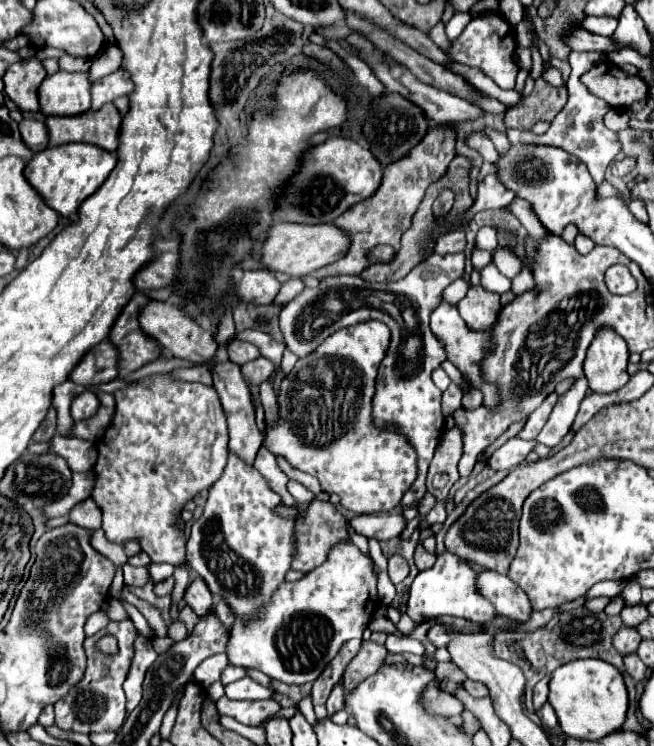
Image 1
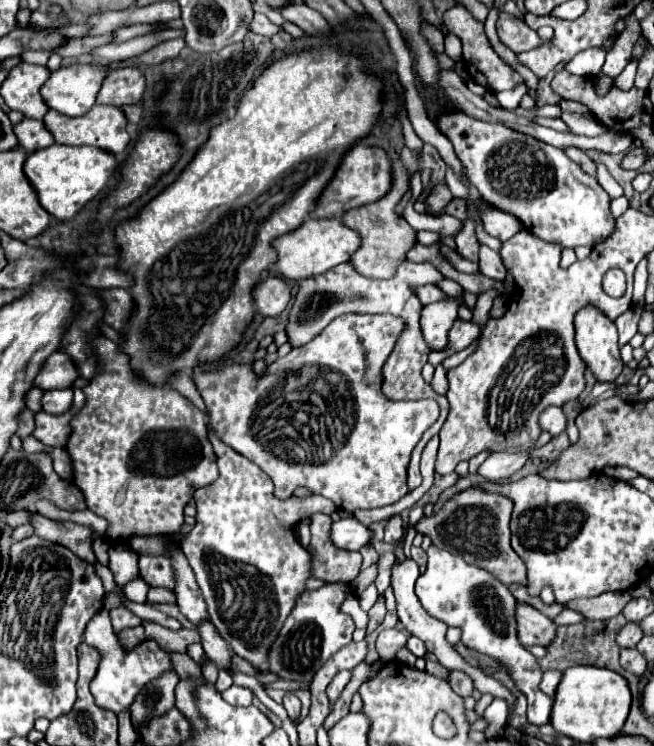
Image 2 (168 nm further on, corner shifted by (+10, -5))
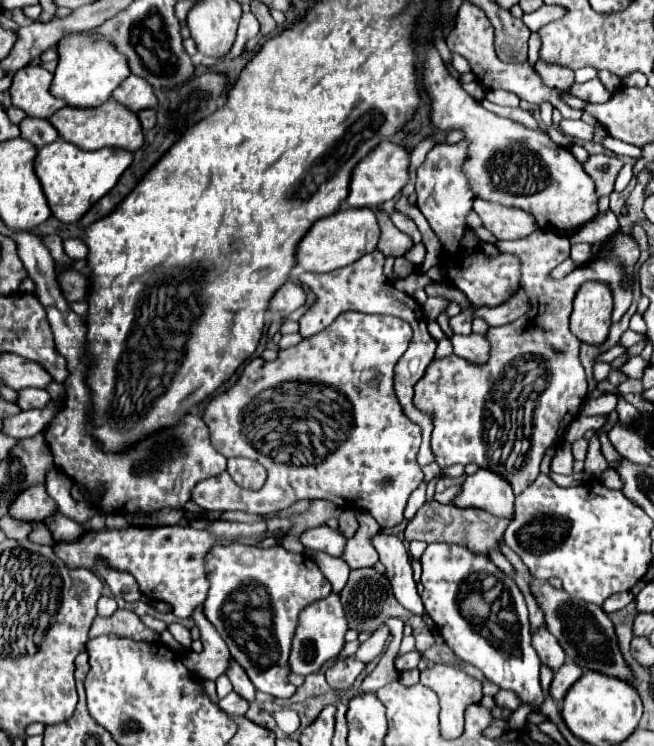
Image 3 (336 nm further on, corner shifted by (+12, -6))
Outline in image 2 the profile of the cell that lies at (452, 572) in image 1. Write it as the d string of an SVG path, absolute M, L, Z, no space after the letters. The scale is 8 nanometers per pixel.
M434 544L428 548L426 554L428 554L426 572L416 580L416 596L426 608L426 612L448 626L460 628L462 644L502 664L508 670L510 678L514 680L516 688L528 700L530 724L538 726L546 724L552 712L552 698L538 688L542 680L542 670L538 666L538 660L518 640L516 618L514 618L516 598L512 596L512 592L492 572L468 564L466 560L462 560L462 556L454 556Z

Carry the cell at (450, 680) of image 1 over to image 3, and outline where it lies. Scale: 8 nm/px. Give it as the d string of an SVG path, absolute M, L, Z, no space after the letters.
M356 569L356 571L350 571L350 577L348 577L348 583L346 587L340 591L340 601L344 605L344 611L346 611L346 617L348 617L348 623L350 623L350 629L378 629L382 627L382 623L388 619L388 617L398 617L402 619L404 623L412 625L412 631L414 631L414 639L416 639L416 647L418 651L422 652L428 647L431 647L434 642L434 635L428 629L424 629L424 623L420 621L420 617L416 617L414 613L408 613L394 597L392 597L392 589L388 585L388 579L380 573L376 573L374 569Z

